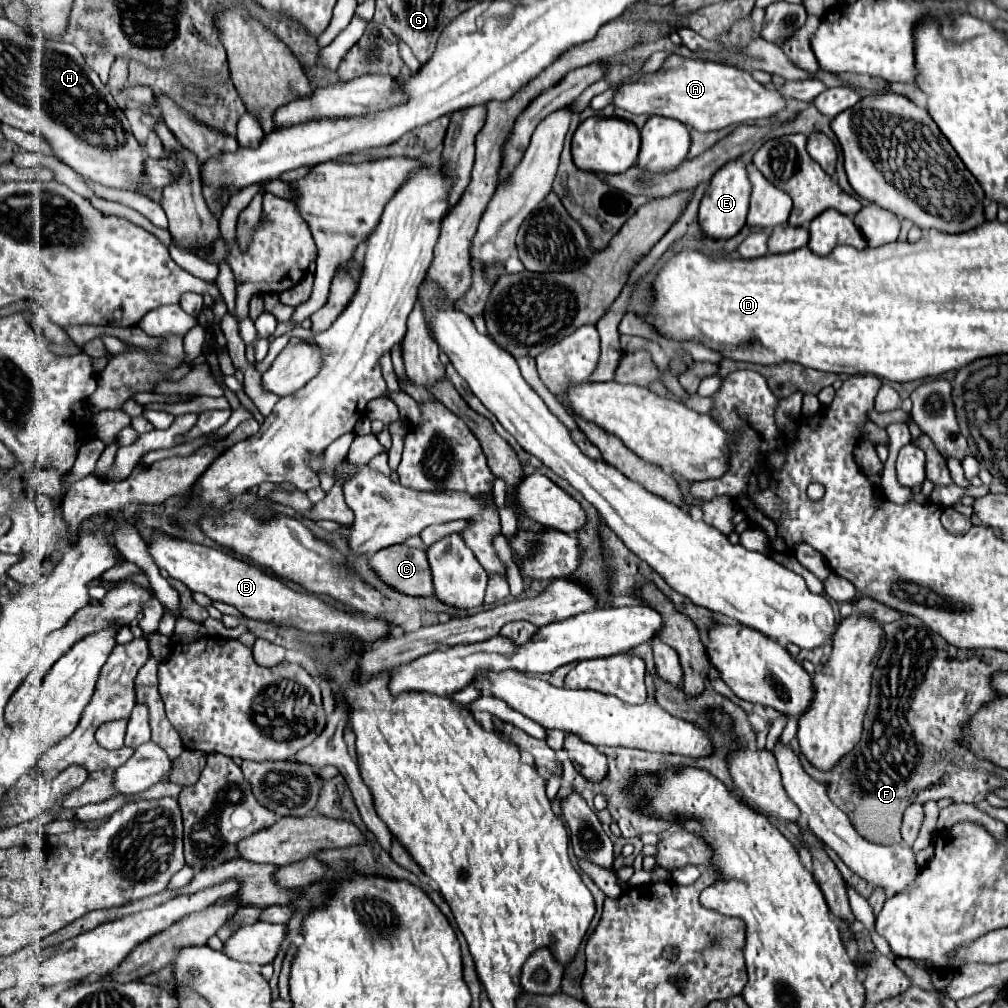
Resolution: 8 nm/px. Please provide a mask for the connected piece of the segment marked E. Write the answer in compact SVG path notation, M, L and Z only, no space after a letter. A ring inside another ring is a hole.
M741 160L727 162L723 168L719 168L713 174L709 188L705 190L703 200L699 204L699 226L701 226L701 230L709 238L715 238L715 240L727 240L727 238L735 236L745 226L749 194L751 194L751 182L747 178L745 164Z

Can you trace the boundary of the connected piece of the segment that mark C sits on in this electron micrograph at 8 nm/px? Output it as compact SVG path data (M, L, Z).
M389 546L369 558L369 568L381 582L407 596L433 596L427 554L409 546Z

